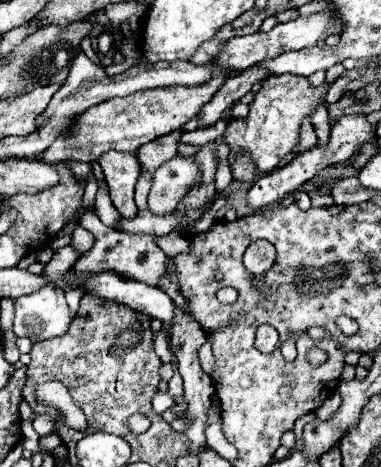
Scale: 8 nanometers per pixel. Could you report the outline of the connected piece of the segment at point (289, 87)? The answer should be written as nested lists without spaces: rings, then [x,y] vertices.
[[[292,74],[272,75],[262,82],[262,90],[250,104],[246,118],[232,118],[224,132],[224,142],[232,154],[250,154],[256,170],[272,172],[278,164],[286,162],[292,148],[298,144],[300,124],[310,116],[318,104],[324,102],[328,86],[314,88],[307,78]]]

